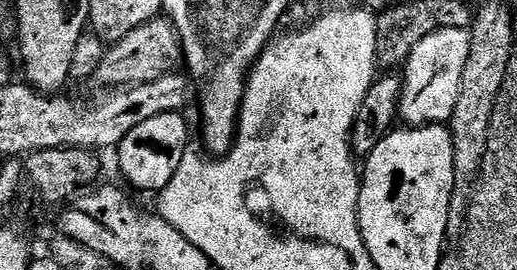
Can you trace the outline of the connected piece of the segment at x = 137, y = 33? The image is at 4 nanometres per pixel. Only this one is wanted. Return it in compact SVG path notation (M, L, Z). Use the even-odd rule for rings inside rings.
M158 17L148 19L143 25L139 25L134 31L124 35L122 39L116 40L106 50L95 75L96 78L101 78L106 83L104 86L109 89L134 87L170 74L176 68L173 66L176 63L180 64L182 59L181 39L177 36L176 29L168 18Z

